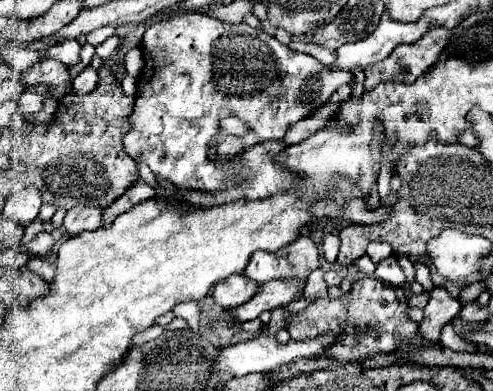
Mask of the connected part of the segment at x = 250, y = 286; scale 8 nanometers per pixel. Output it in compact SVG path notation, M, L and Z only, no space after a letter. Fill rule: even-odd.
M235 274L215 286L213 298L221 308L237 308L249 302L257 294L257 290L259 290L259 284L255 284L255 280L243 274Z

